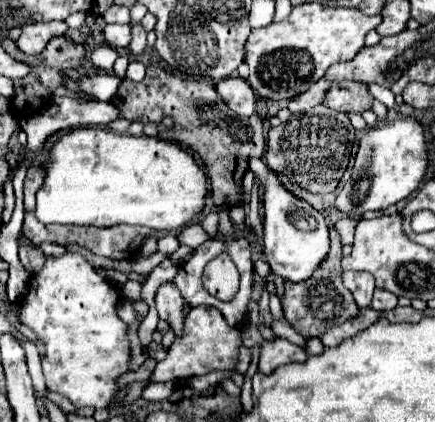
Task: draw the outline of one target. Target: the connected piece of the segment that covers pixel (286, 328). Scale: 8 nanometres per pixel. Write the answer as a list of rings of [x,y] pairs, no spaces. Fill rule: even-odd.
[[[285,318],[279,320],[279,322],[273,322],[271,330],[273,330],[277,336],[283,336],[283,338],[287,338],[287,340],[293,342],[293,344],[297,344],[297,346],[301,346],[301,348],[307,348],[307,340],[305,340],[299,332],[295,332]]]

